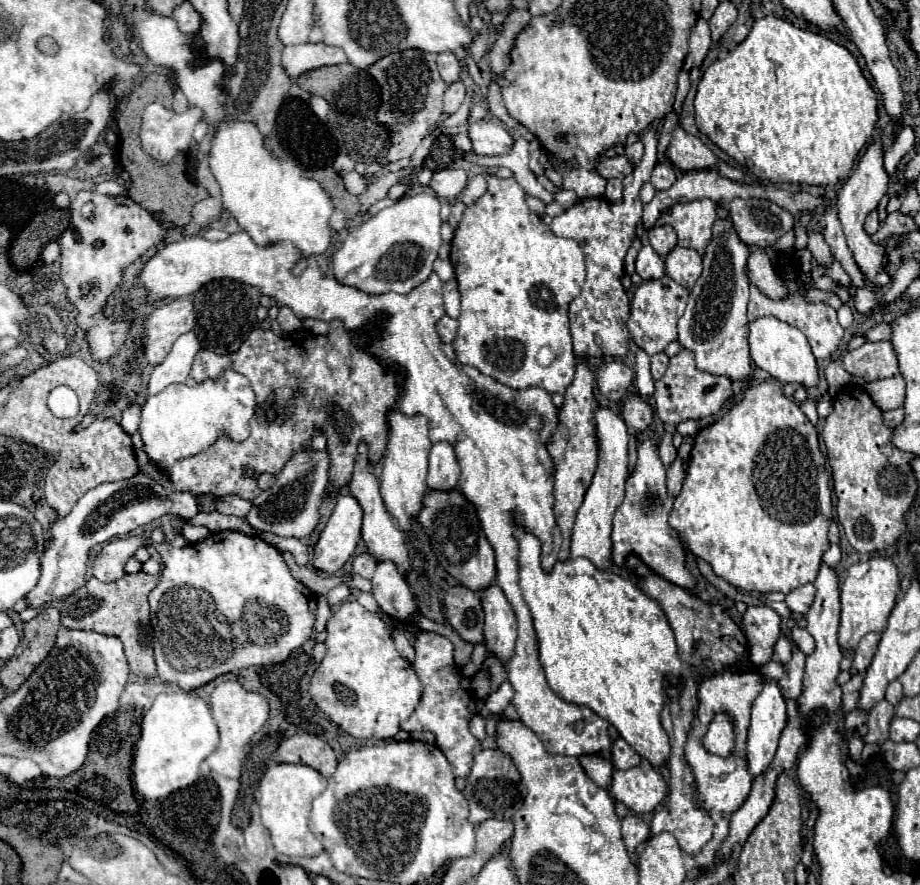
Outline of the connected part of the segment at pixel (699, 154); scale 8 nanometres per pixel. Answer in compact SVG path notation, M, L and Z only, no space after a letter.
M678 123L673 131L672 143L666 151L666 157L670 163L674 163L676 167L680 167L682 171L694 171L694 169L718 169L724 177L730 177L734 181L756 181L750 179L748 175L744 175L742 171L728 167L726 163L718 161L714 157L714 153L694 135L688 135L682 125Z

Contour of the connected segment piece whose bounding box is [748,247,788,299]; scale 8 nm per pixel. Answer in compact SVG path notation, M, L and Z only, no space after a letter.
M752 247L750 259L748 259L748 277L754 287L758 287L766 297L770 299L786 299L788 297L788 285L778 279L778 275L772 271L770 257L764 253L764 249Z

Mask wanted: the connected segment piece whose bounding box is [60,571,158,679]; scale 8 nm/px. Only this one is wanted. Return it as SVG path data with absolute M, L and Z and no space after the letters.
M144 571L124 575L118 581L104 583L96 577L90 577L78 591L62 599L60 613L62 625L68 629L92 629L106 635L118 635L124 643L124 651L128 657L130 669L140 679L156 677L156 665L152 655L152 625L150 625L150 607L148 593L156 587L158 577L148 575Z

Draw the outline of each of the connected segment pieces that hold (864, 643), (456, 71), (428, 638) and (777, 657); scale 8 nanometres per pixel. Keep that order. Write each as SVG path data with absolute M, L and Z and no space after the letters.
M868 633L866 637L862 637L860 645L854 651L854 661L852 661L852 667L850 667L852 675L864 673L868 669L872 657L874 657L874 645L878 647L878 641L880 641L878 633Z
M446 51L446 53L438 53L438 69L446 83L454 83L458 81L462 67L460 67L458 57L452 51Z
M420 631L414 643L416 649L416 661L412 663L418 679L422 681L424 693L422 699L416 707L416 711L402 723L404 731L432 731L436 735L436 745L442 749L446 759L452 765L454 777L466 777L470 773L470 765L474 755L482 749L480 741L468 731L468 721L470 721L470 711L468 711L468 701L470 693L460 689L458 683L458 671L454 667L452 659L452 643L436 633L430 631Z
M780 636L777 643L774 646L773 657L774 661L777 663L782 663L786 665L788 661L792 658L792 644L784 636Z

